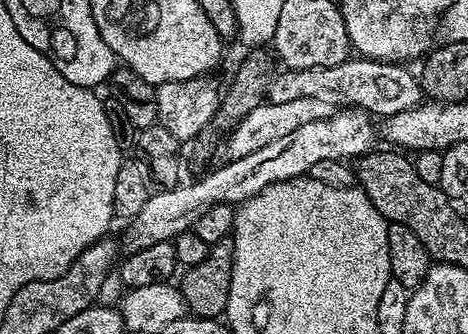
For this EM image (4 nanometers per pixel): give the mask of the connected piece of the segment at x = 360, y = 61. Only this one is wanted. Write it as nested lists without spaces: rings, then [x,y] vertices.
[[[349,58],[338,66],[310,66],[310,70],[294,70],[284,68],[277,71],[268,87],[267,103],[295,102],[298,98],[322,98],[322,102],[330,102],[334,106],[357,107],[376,118],[402,114],[402,110],[417,108],[422,103],[422,89],[415,71],[400,62],[390,60],[370,60],[367,58]]]

